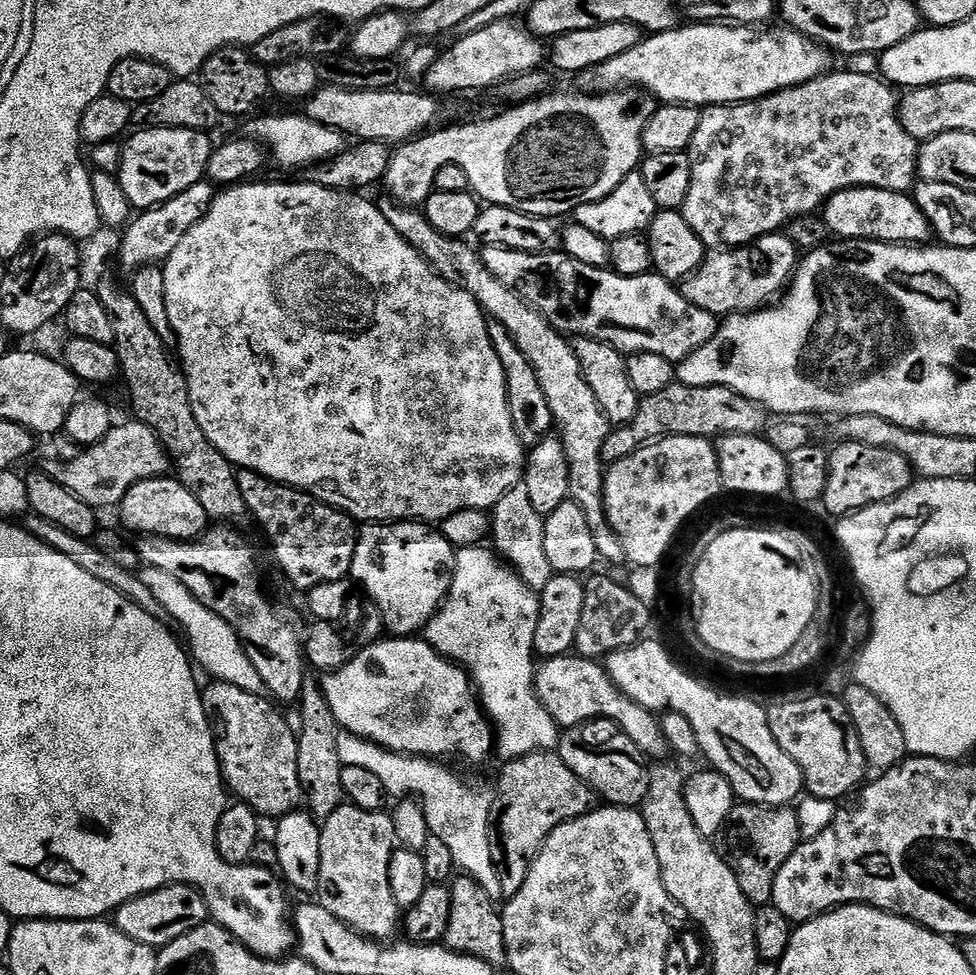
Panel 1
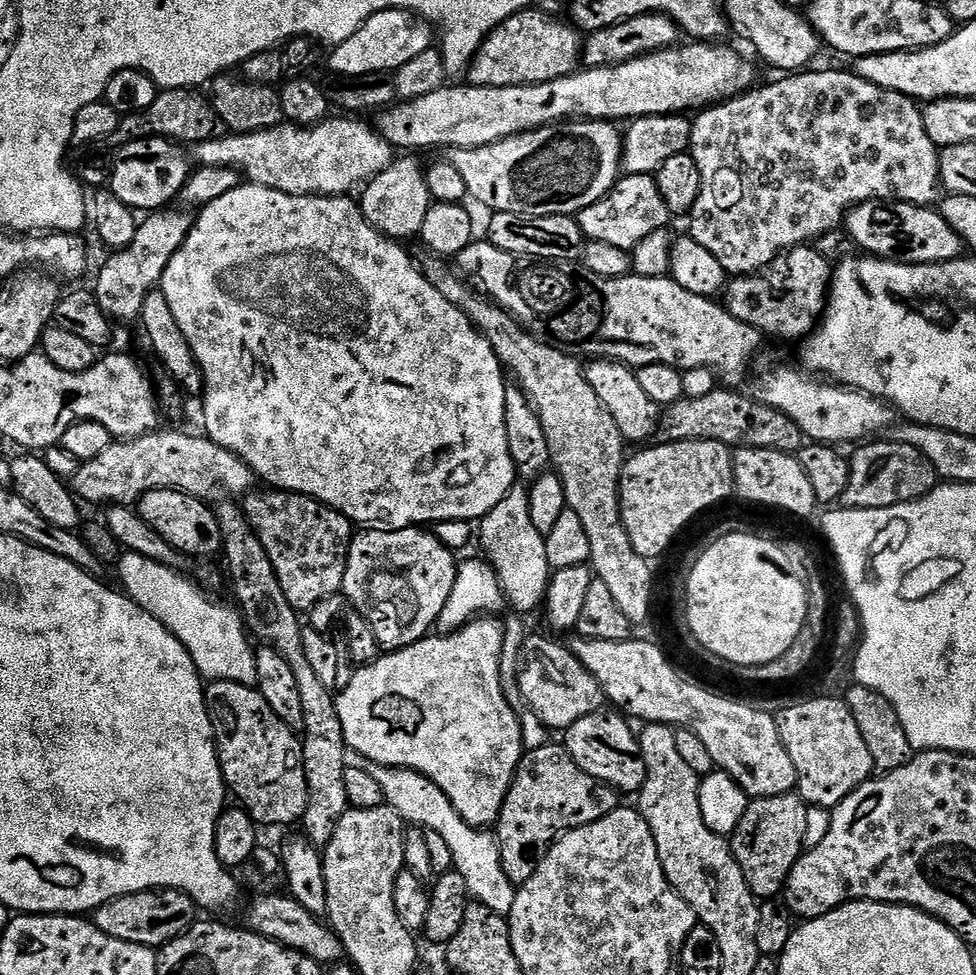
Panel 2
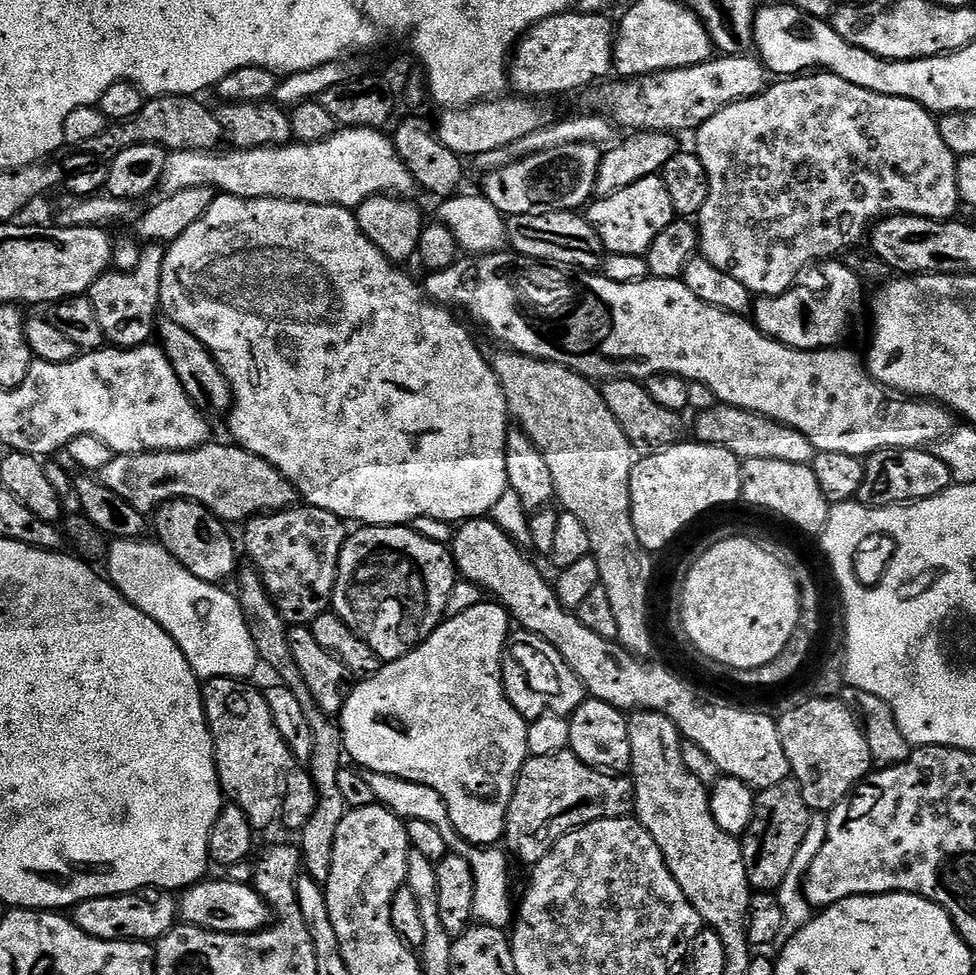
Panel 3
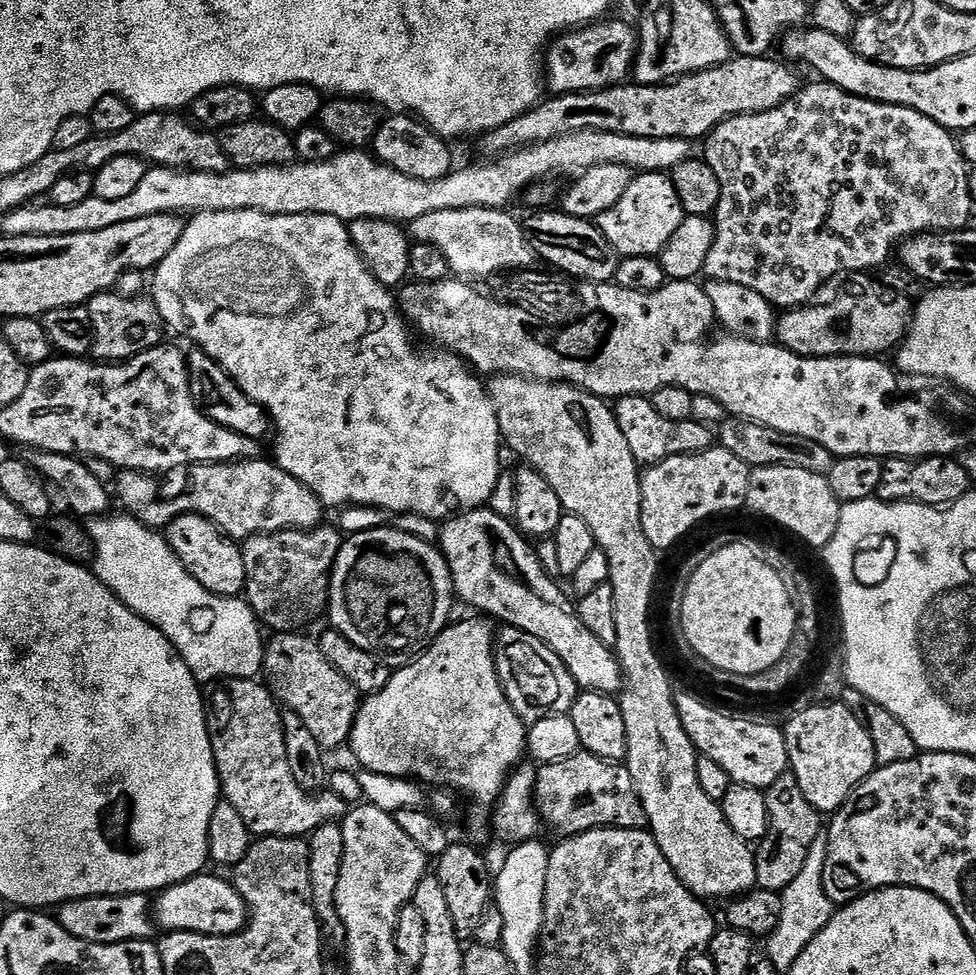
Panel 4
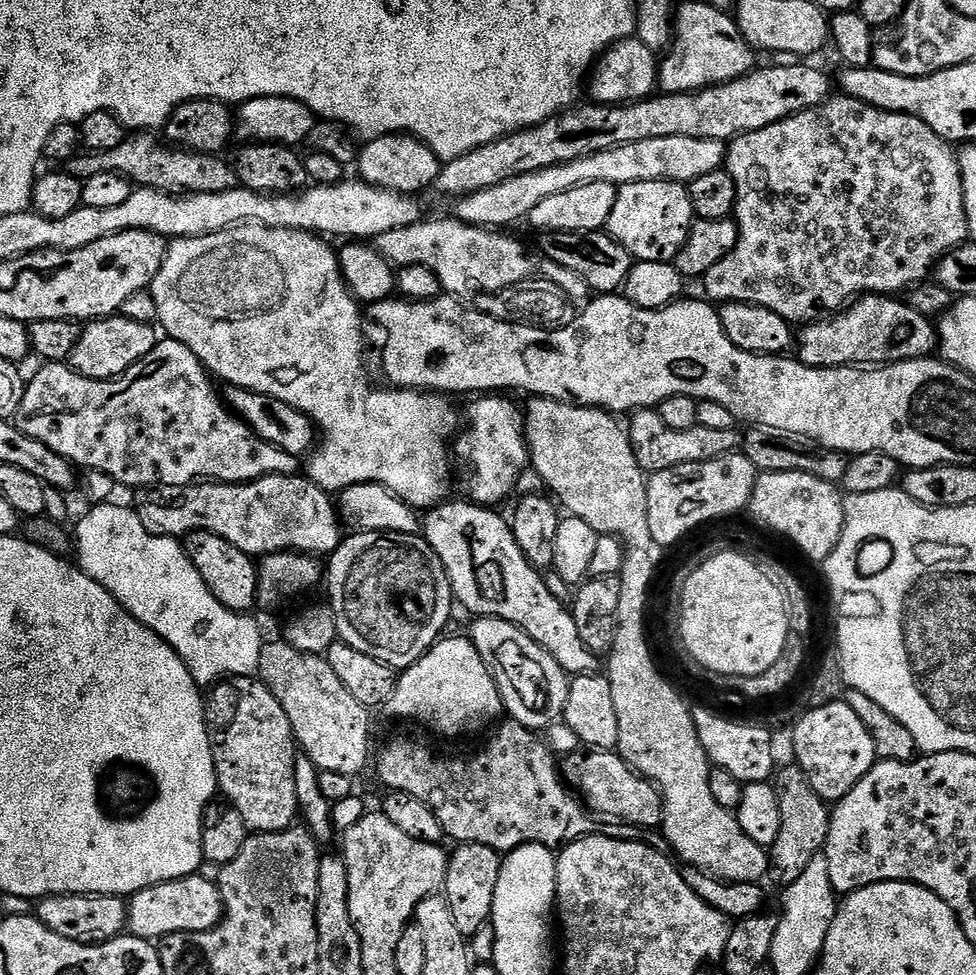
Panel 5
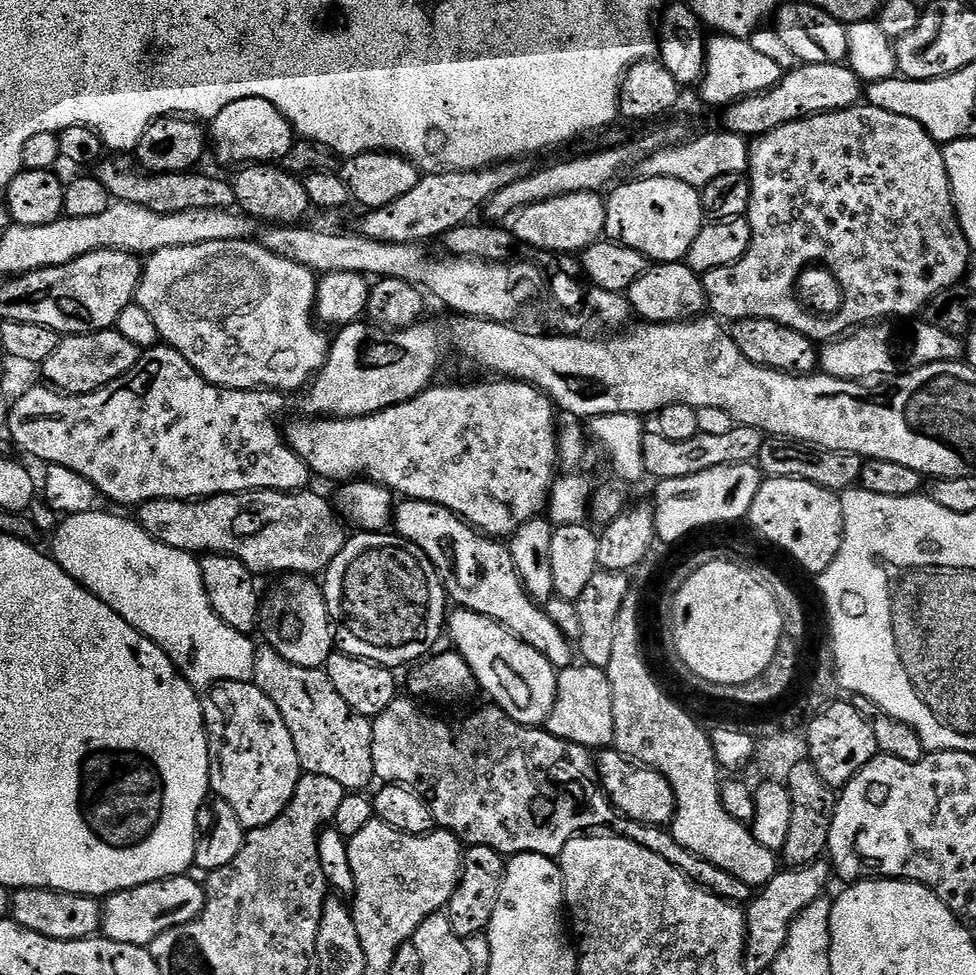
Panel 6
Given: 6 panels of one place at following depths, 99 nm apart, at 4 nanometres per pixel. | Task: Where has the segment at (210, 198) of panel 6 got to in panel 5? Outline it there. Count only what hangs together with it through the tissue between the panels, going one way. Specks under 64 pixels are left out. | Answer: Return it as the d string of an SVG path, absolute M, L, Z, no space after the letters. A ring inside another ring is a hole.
M140 130L125 138L122 146L114 146L114 150L85 151L73 156L67 161L66 170L82 181L94 178L94 174L118 174L128 177L133 185L141 188L169 192L171 196L192 196L216 194L237 187L236 171L224 158L220 154L193 152L183 146L169 146L159 135Z

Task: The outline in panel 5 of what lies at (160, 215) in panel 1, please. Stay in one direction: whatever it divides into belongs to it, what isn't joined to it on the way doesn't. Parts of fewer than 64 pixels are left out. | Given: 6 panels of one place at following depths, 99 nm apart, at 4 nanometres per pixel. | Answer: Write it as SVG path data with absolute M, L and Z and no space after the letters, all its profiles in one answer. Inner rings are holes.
M119 314L103 320L90 320L83 325L78 344L70 357L70 366L78 374L91 380L112 380L123 376L134 362L146 358L158 343L157 329L152 324L139 324Z

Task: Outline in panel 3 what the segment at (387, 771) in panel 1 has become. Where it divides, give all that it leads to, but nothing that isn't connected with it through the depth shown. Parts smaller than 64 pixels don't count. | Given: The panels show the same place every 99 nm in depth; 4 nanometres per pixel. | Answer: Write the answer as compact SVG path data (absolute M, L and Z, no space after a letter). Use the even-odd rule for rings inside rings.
M381 772L371 773L368 781L374 790L377 801L383 807L389 808L405 821L425 820L430 822L446 838L449 846L454 846L457 853L466 853L472 864L476 882L476 905L472 911L473 917L481 924L507 929L514 920L514 900L512 904L512 880L508 877L508 860L499 852L501 849L496 846L470 847L467 840L461 840L452 824L452 814L448 810L448 803L430 786L403 780L397 776L387 776Z

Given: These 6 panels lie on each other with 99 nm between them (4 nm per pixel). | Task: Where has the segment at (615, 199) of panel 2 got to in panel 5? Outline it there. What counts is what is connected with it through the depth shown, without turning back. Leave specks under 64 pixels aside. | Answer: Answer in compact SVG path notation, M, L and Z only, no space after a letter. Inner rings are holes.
M669 180L634 182L619 185L606 231L631 254L633 261L672 262L682 250L693 223L692 203L685 185Z

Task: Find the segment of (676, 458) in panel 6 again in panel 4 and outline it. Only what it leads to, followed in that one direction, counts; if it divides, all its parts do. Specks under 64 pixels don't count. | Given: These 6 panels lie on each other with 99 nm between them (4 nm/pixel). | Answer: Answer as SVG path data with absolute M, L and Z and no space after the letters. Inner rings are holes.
M622 396L615 401L614 411L618 430L626 434L626 442L630 446L630 454L634 454L637 465L651 466L666 458L685 456L705 452L713 447L714 432L709 425L697 420L674 422L670 418L662 418L658 410L654 410L651 399L646 396Z

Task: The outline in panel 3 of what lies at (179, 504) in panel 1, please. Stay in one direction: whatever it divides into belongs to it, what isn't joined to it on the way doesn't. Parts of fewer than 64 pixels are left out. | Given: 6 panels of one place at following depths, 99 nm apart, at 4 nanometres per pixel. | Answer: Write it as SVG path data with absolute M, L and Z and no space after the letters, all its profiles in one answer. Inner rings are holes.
M167 500L166 503L155 509L156 516L156 532L159 543L163 544L169 552L175 556L177 562L184 568L189 568L194 575L202 578L207 584L223 585L224 580L228 580L237 575L238 563L236 564L236 548L238 552L238 544L232 541L232 536L227 532L225 521L214 515L213 512L204 504L200 504L196 500Z

